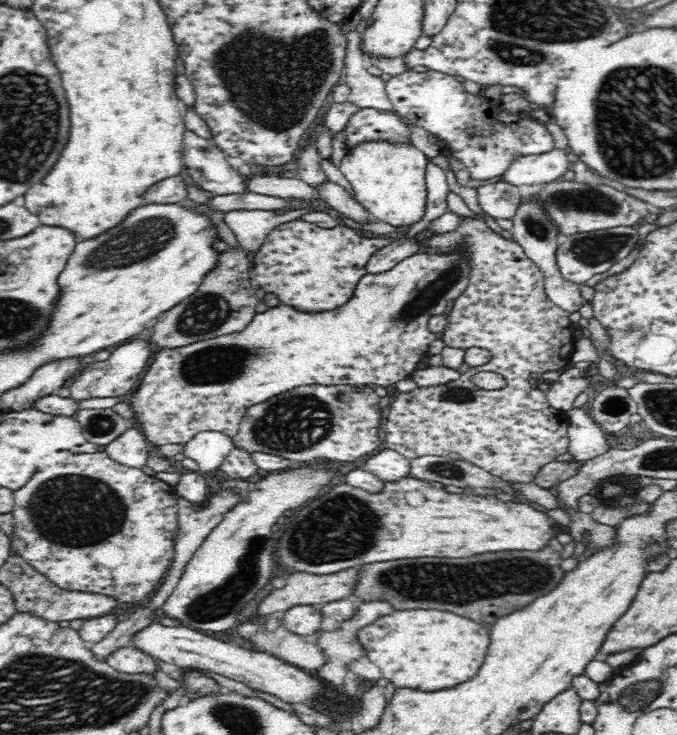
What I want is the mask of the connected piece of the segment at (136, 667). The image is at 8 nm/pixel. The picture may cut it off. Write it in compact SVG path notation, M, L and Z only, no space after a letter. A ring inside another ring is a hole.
M120 647L110 653L107 664L126 674L150 674L157 670L157 660L136 647Z

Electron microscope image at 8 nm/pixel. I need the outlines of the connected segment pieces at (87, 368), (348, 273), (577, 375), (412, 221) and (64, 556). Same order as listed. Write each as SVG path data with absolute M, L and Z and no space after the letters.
M145 337L142 339L130 338L130 342L118 346L107 360L83 366L76 380L69 386L70 398L76 401L86 400L86 398L110 397L126 399L139 385L140 374L144 372L152 353L154 350L152 350L151 340Z
M300 219L290 220L273 228L262 242L262 246L254 252L254 260L248 272L250 283L252 288L263 288L266 294L275 294L280 303L306 313L334 310L353 297L357 282L367 273L369 258L390 241L390 238L360 237L354 229L342 223L327 229Z
M577 367L564 369L561 372L560 380L542 386L547 401L554 409L563 411L570 410L575 398L587 388L592 387L588 371L580 370Z
M364 141L347 149L340 162L339 170L348 179L355 199L376 220L383 220L392 226L418 228L424 216L427 199L425 168L426 156L413 143Z
M104 450L95 453L72 454L60 464L46 466L44 470L36 472L34 476L22 488L13 491L15 505L11 515L14 519L14 531L11 538L11 549L34 567L48 580L54 582L63 590L94 593L113 597L118 603L136 604L150 599L163 584L163 578L172 565L175 558L175 539L178 536L179 521L177 508L177 491L169 485L165 476L146 475L140 468L132 468L122 465L108 457Z

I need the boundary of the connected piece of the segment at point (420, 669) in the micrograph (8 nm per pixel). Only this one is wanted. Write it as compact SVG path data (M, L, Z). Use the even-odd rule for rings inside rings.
M394 610L364 626L358 640L382 676L398 688L442 690L470 680L478 674L490 644L490 633L482 625L443 610Z

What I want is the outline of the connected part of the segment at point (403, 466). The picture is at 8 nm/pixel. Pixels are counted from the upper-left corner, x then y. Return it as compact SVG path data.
M386 448L361 463L366 471L383 481L397 481L410 474L410 459L395 450Z

